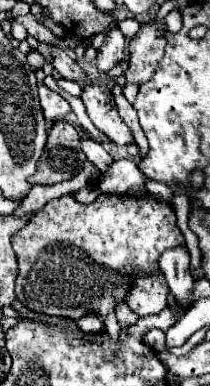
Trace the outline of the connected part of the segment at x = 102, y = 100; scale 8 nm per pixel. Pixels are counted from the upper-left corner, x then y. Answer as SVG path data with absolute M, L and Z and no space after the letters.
M92 80L82 88L80 94L84 106L86 106L86 114L92 120L92 124L106 134L112 142L126 146L128 142L132 142L132 134L128 130L128 126L122 122L116 106L114 106L114 98L110 88L100 82L100 80Z

